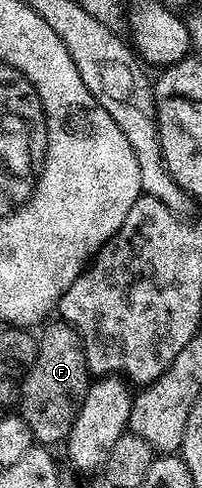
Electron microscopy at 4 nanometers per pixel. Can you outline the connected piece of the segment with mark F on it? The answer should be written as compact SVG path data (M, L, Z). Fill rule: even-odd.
M61 321L49 323L41 328L42 335L37 336L36 361L32 361L16 391L16 415L23 419L33 438L42 445L61 444L69 437L92 382L76 329Z

